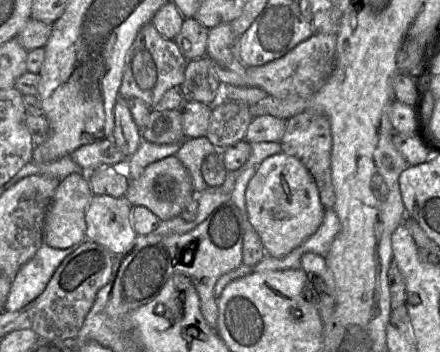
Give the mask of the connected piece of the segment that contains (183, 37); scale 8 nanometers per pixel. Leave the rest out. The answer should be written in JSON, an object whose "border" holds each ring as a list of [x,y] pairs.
{"border":[[[184,18],[180,32],[174,41],[188,61],[206,55],[208,30],[195,18]]]}

